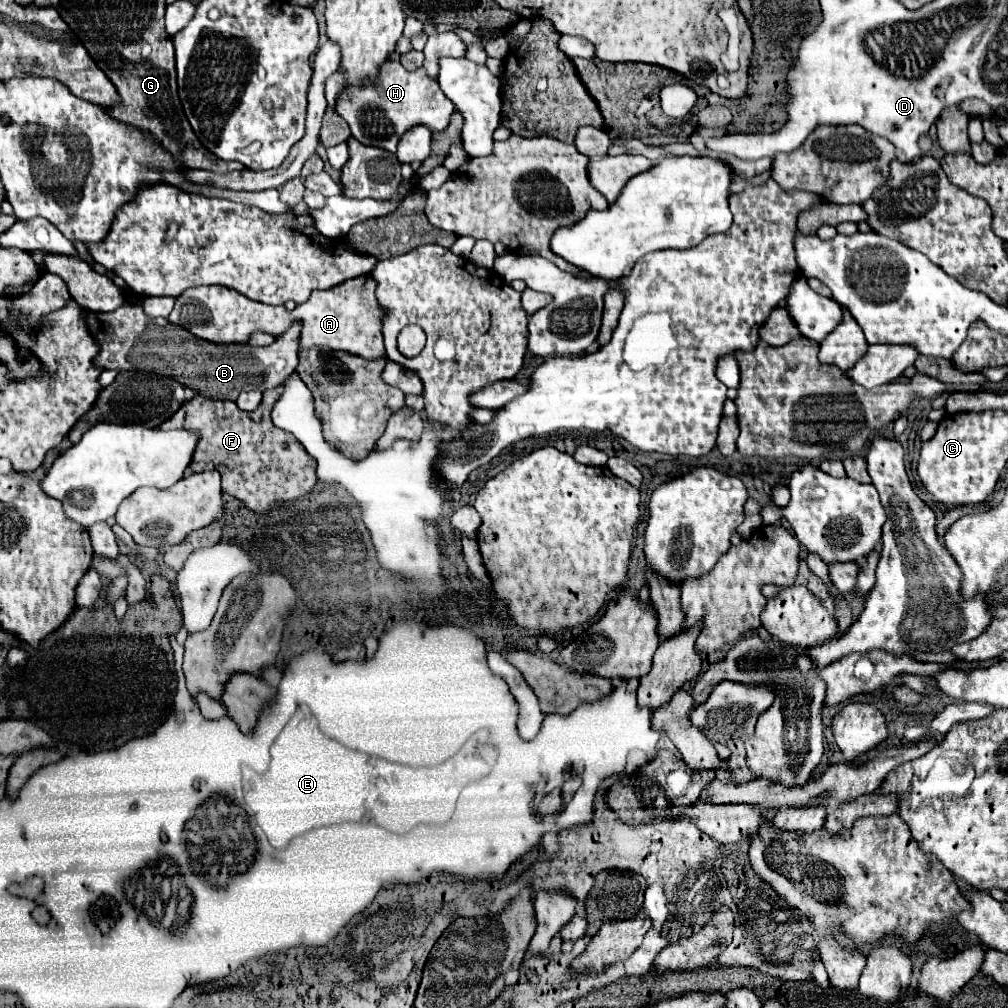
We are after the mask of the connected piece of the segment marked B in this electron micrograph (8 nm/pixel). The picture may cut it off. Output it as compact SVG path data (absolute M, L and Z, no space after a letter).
M125 302L115 312L87 312L87 326L93 334L93 338L101 344L101 352L95 358L97 366L103 368L115 368L115 370L149 370L159 372L165 376L171 376L179 380L183 386L193 388L197 394L209 398L209 400L237 400L239 392L247 390L269 390L281 386L287 376L291 376L297 368L297 350L299 350L299 334L301 324L293 324L285 334L275 338L269 346L251 346L251 344L213 344L207 340L201 340L193 336L189 330L171 324L167 318L149 318L141 312L141 306Z

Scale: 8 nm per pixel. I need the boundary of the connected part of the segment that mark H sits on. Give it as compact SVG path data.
M387 60L379 68L377 78L369 78L361 88L349 86L337 98L335 112L351 126L351 136L365 146L377 146L389 152L397 150L397 142L413 126L429 126L433 132L445 130L453 114L453 104L443 96L437 80L429 80L425 68L407 72L401 62Z

